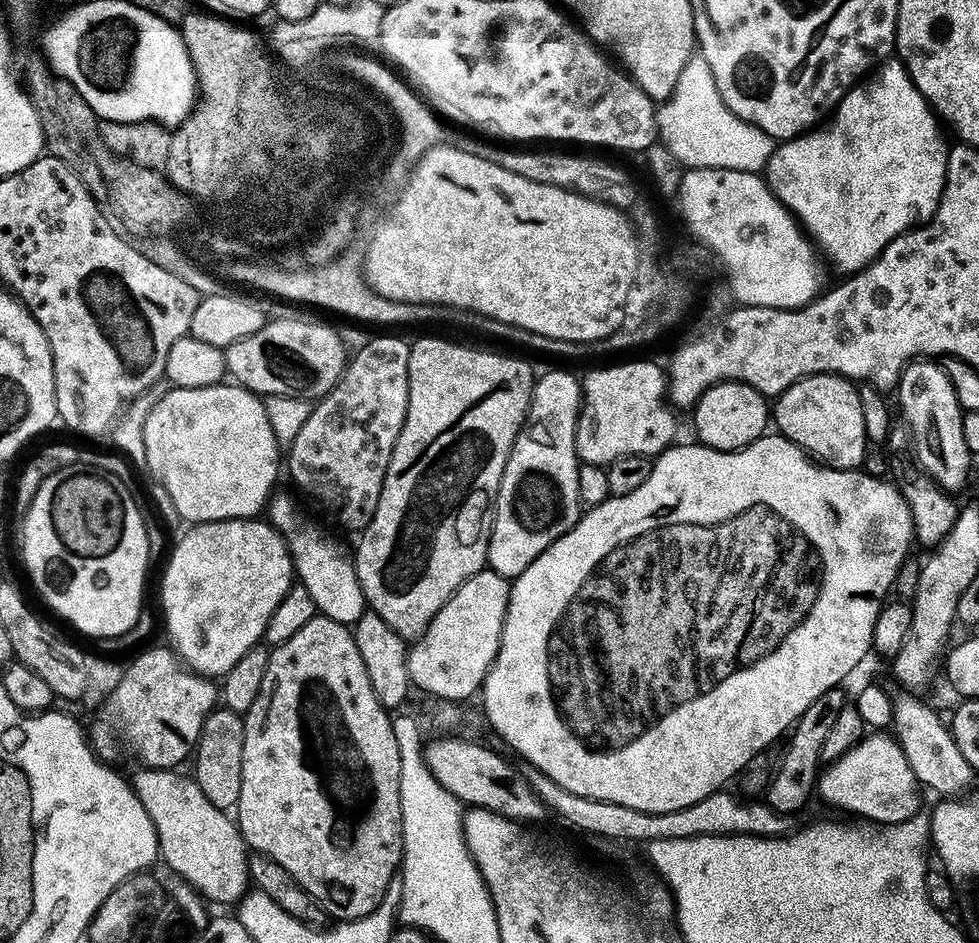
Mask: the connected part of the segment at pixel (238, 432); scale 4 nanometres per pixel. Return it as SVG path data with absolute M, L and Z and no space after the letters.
M221 383L215 386L181 388L171 387L162 400L154 406L146 418L143 428L143 440L145 446L145 469L148 468L152 479L157 485L162 486L170 496L176 513L181 521L188 521L189 525L195 526L201 523L220 520L253 519L259 517L267 507L275 491L274 484L278 476L278 464L282 462L280 445L273 434L271 422L267 416L266 405L263 399L256 393L237 384Z

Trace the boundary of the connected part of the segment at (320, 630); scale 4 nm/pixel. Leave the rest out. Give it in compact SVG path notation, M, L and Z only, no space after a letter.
M317 614L310 618L310 622L306 622L306 626L302 626L302 630L298 630L298 634L294 634L294 638L275 645L269 651L268 665L266 666L261 689L258 690L258 696L254 699L254 704L250 706L248 712L243 715L243 718L244 729L246 730L246 742L242 746L242 794L238 798L234 809L234 819L240 829L240 833L244 835L245 844L248 845L253 853L261 856L269 856L274 862L278 862L278 866L282 866L282 870L290 870L290 874L298 882L298 886L302 886L302 890L306 890L306 894L314 897L319 902L320 907L324 909L325 913L333 921L357 920L366 914L370 914L382 902L382 898L386 894L390 882L397 875L398 869L401 867L404 859L404 831L402 830L402 810L400 809L402 762L400 761L400 751L398 750L398 738L394 738L393 717L390 715L389 709L384 708L382 702L378 702L378 694L374 694L374 686L370 686L370 674L366 674L366 666L362 662L362 654L358 654L358 646L352 637L352 628L349 625L339 624L338 621L332 621L329 617Z

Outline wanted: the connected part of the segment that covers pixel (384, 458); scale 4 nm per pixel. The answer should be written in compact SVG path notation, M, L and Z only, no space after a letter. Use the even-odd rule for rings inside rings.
M376 336L366 341L356 353L353 351L339 382L312 404L311 414L291 442L288 454L286 452L286 466L288 462L293 482L338 527L353 534L363 532L370 518L374 518L374 510L378 510L378 494L382 494L386 466L390 466L390 454L394 454L394 442L398 442L406 418L411 353L409 341L400 336Z

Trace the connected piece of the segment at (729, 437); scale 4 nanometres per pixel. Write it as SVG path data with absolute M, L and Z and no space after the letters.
M725 380L716 384L696 403L696 432L699 443L705 448L717 448L719 452L738 452L740 449L753 444L765 435L770 424L769 401L758 390L749 384L739 384L733 380Z

